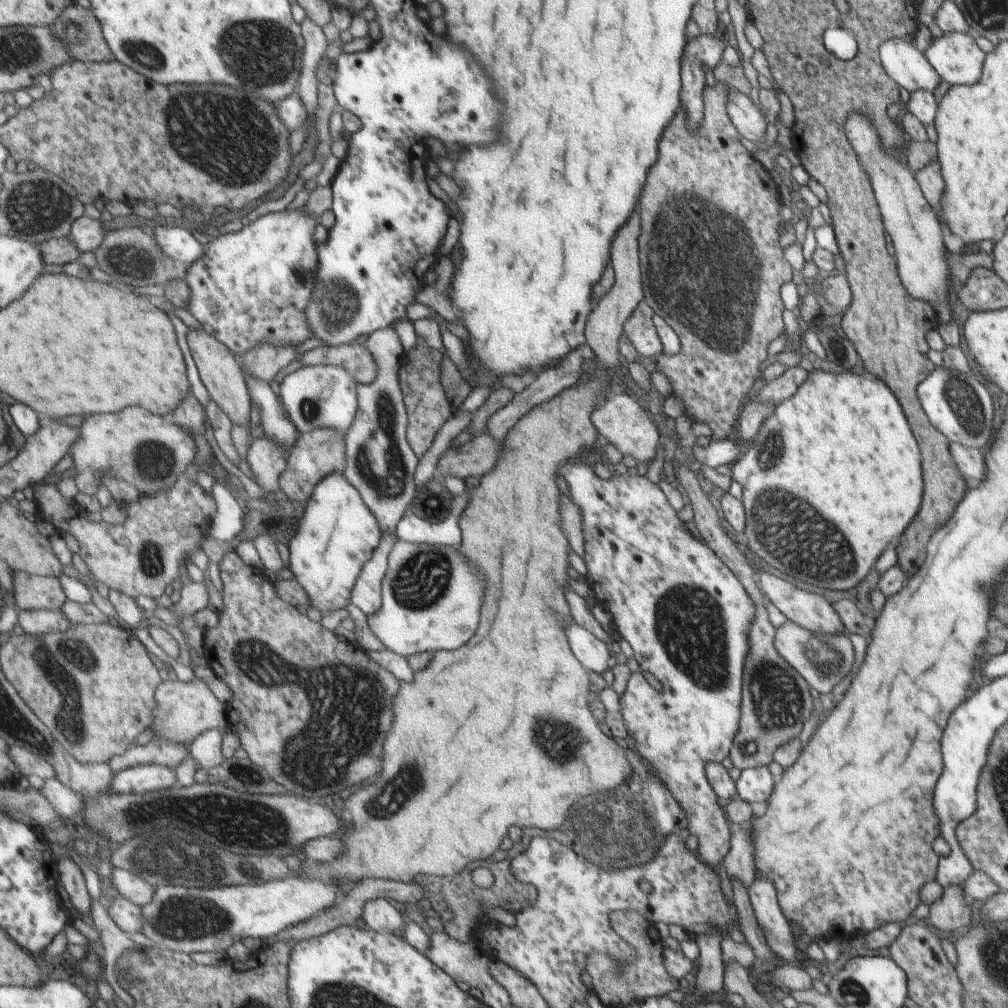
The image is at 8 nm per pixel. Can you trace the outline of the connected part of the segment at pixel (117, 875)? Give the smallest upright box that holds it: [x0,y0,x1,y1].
[111,868,155,907]

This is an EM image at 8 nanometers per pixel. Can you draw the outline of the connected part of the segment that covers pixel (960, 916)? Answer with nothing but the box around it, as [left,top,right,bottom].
[929,886,975,932]

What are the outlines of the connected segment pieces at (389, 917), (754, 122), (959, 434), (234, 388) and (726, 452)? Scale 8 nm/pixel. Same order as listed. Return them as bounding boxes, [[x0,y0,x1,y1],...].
[[360,898,403,933],[726,87,767,145],[917,367,993,448],[187,327,253,427],[689,438,739,469]]

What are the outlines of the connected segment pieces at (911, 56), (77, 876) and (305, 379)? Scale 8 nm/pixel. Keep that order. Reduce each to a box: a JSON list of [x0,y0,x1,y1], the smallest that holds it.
[[879,38,941,93],[55,857,91,917],[280,365,357,436]]

